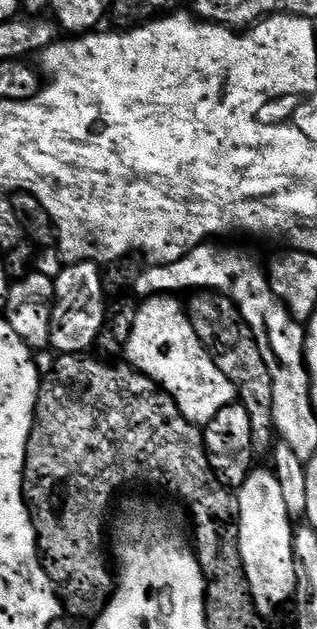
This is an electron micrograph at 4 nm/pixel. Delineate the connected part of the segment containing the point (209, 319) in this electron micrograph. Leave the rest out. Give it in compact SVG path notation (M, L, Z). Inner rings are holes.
M198 291L189 299L192 300L187 300L186 310L194 333L198 333L214 365L218 365L222 374L231 381L244 408L250 413L253 456L271 456L274 440L277 438L274 425L274 385L270 381L270 369L266 369L266 361L262 361L262 353L250 325L246 325L236 302L226 295L214 291Z

